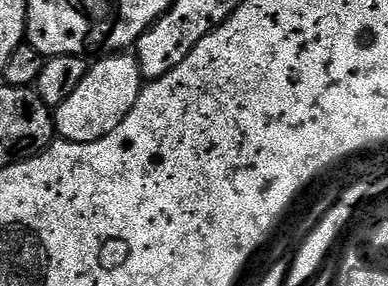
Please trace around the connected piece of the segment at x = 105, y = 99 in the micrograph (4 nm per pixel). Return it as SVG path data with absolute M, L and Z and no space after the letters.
M130 52L103 55L96 61L99 62L88 68L77 91L73 91L73 95L54 110L55 132L62 140L93 143L109 135L109 131L113 131L113 127L117 127L121 119L133 111L133 103L137 103L137 95L143 90L145 82L139 70L139 60Z

